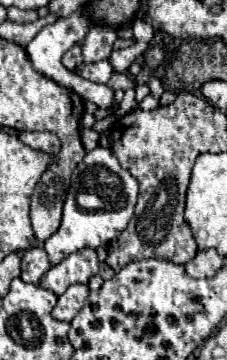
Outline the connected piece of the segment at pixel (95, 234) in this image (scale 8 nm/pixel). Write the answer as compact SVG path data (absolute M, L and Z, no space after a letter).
M94 148L84 156L84 162L76 166L72 184L64 202L64 214L60 228L44 242L50 264L60 264L72 252L82 248L98 248L116 238L134 214L138 196L138 182L128 170L124 170L116 156L108 148Z

